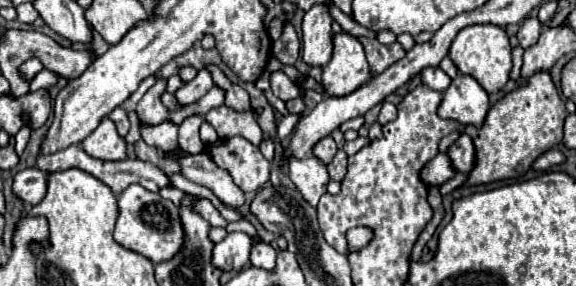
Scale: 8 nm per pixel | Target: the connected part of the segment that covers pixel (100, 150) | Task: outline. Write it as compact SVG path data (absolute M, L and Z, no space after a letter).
M104 117L100 125L82 141L82 149L96 159L120 161L126 159L126 141L118 135L116 125Z

